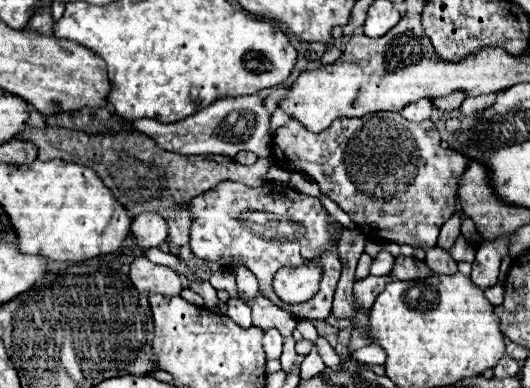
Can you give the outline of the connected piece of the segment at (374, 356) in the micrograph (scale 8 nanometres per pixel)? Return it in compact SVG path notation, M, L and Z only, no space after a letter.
M368 344L368 346L352 352L350 360L362 362L362 364L384 364L384 350L380 350L380 346L376 346L376 344Z

